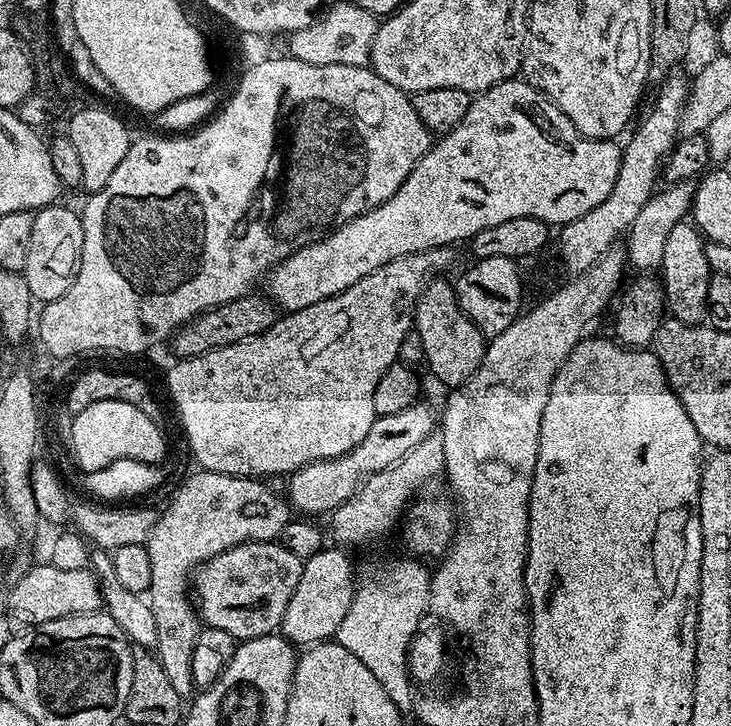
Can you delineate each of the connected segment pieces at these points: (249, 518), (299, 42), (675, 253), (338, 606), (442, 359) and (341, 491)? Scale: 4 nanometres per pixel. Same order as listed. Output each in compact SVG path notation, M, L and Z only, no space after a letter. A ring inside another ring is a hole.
M196 470L196 473L173 494L168 509L157 515L156 524L148 536L146 547L150 554L150 578L152 579L150 603L154 610L154 622L158 622L158 638L154 651L156 657L162 662L162 670L166 670L170 683L182 698L191 697L194 692L192 682L194 642L198 642L198 634L202 627L198 609L190 595L190 581L196 569L210 558L239 544L248 544L251 540L275 541L280 535L282 526L286 526L290 518L287 502L279 500L264 484L267 483L247 476Z
M350 2L333 3L323 14L317 16L306 30L298 30L287 37L287 55L294 60L310 62L318 66L341 64L342 66L365 66L370 61L370 50L378 27L378 17L362 6Z
M681 222L674 226L674 230L670 230L666 238L666 250L662 250L658 276L663 283L666 308L671 319L684 324L699 324L708 314L708 287L714 273L706 262L704 241L695 224Z
M325 546L314 558L303 561L302 578L298 578L298 590L286 605L278 632L294 646L311 646L331 641L336 635L346 610L350 610L354 579L352 580L352 560L340 546Z
M444 278L431 279L424 287L415 308L413 329L422 340L425 365L446 388L464 384L481 365L487 348L486 337L460 308L455 287Z
M424 402L412 404L402 414L386 414L377 416L374 426L370 426L370 434L358 446L354 446L346 454L333 460L315 460L312 464L302 466L297 472L291 473L288 484L288 496L296 508L301 508L301 513L324 512L331 514L343 500L352 495L372 473L388 468L398 462L418 442L424 439L437 427L437 413L432 413Z

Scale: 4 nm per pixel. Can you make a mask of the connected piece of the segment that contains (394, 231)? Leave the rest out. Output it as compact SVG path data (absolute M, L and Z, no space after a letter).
M513 78L498 82L473 99L466 118L433 143L389 200L332 229L329 235L313 240L273 266L266 277L267 299L285 313L306 310L306 306L314 306L314 302L322 302L354 286L354 282L366 278L366 274L374 274L374 270L386 266L386 262L394 262L394 258L448 248L459 240L471 241L478 230L510 222L510 218L538 218L550 226L574 222L586 210L594 210L598 202L606 202L606 194L614 190L621 151L616 140L586 138L556 104L527 80Z

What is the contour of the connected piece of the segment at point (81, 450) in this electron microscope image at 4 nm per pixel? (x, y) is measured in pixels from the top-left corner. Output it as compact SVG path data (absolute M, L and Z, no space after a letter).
M94 402L71 417L70 451L81 473L100 470L118 459L159 464L168 455L168 444L157 421L150 419L130 402Z

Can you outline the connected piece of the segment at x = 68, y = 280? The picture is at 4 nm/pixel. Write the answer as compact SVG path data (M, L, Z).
M63 203L49 204L32 217L30 250L26 250L26 266L22 275L30 288L33 301L47 302L62 298L76 281L82 258L84 221L81 213L72 208L63 208Z

